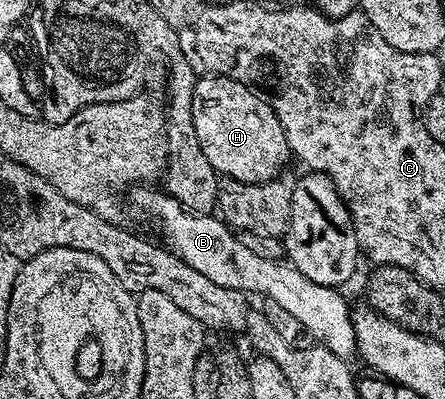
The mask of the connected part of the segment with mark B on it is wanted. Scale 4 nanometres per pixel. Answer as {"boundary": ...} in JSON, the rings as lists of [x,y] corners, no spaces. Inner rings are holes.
{"boundary":[[[145,184],[130,189],[127,194],[128,201],[130,198],[143,213],[150,214],[157,221],[157,226],[165,237],[164,245],[172,250],[175,256],[191,264],[195,272],[207,276],[207,280],[215,284],[223,284],[223,288],[240,290],[246,296],[266,294],[273,306],[283,308],[283,312],[291,312],[291,316],[295,316],[295,320],[303,324],[305,333],[314,343],[326,346],[331,352],[335,352],[335,356],[346,360],[357,354],[353,310],[348,300],[341,295],[340,289],[315,284],[315,280],[307,280],[307,276],[290,266],[288,261],[260,257],[251,252],[220,217],[209,212],[188,210],[164,189],[149,189],[153,188]]]}

